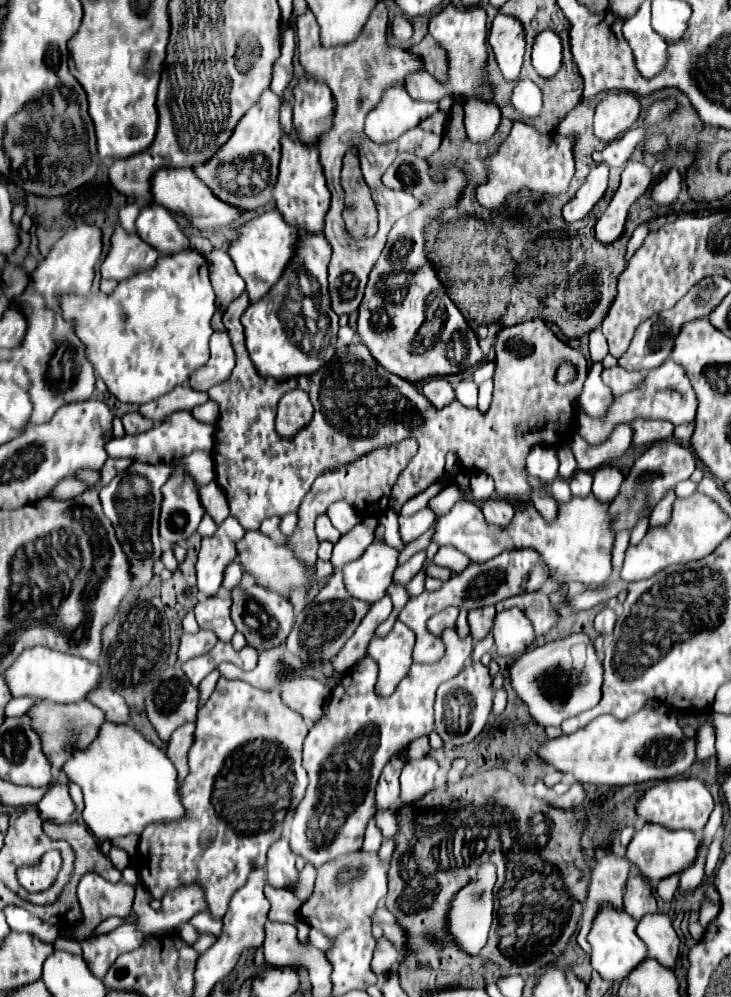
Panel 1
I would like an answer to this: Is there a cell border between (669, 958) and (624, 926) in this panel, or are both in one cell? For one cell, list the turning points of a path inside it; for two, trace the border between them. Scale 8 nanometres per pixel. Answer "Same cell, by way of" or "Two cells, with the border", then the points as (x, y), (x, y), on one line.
Two cells, with the border (637, 922), (636, 932), (638, 933), (638, 936), (643, 940), (643, 943), (646, 944), (646, 946), (648, 947), (649, 958)

